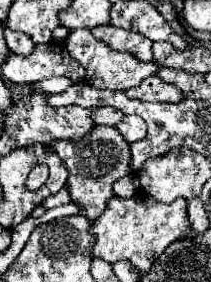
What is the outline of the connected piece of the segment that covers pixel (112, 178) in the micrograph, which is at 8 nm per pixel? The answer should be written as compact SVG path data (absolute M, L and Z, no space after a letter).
M96 126L84 140L54 140L50 148L64 160L68 168L68 186L72 192L72 202L84 208L84 216L96 220L106 208L106 200L114 196L112 184L128 174L130 150L120 132L112 126Z

